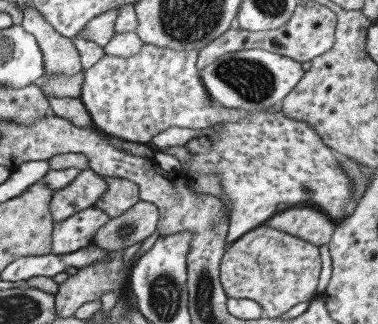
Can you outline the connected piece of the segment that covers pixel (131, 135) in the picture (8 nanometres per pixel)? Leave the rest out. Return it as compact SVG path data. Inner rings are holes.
M146 43L142 44L136 55L126 58L104 53L98 62L90 66L90 69L83 70L84 79L79 95L79 100L89 113L93 127L114 139L145 144L154 134L172 126L204 129L222 121L240 121L245 117L245 110L226 108L208 98L195 65L197 55L196 49L178 50Z

